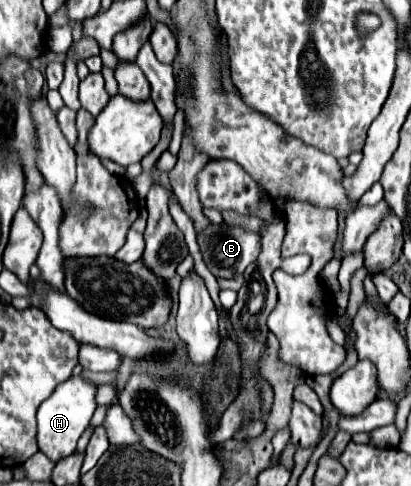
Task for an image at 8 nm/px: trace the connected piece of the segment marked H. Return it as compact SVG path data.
M82 374L70 376L56 388L50 398L46 398L38 408L38 448L44 452L52 462L72 454L76 450L76 442L82 432L88 428L92 414L96 410L96 384Z

